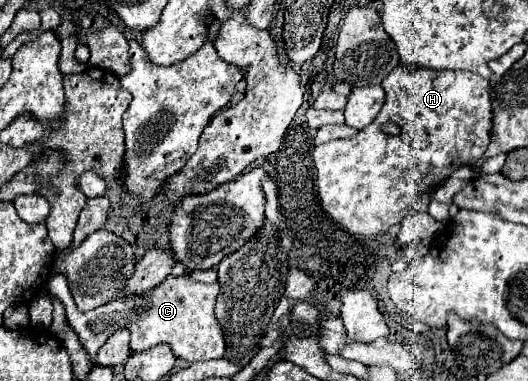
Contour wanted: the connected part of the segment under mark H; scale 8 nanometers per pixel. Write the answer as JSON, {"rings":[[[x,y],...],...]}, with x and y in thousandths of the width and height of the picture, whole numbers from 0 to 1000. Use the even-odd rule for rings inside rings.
{"rings":[[[752,173],[737,189],[737,199],[729,199],[722,226],[729,231],[733,257],[722,294],[699,331],[665,362],[627,367],[597,383],[589,396],[600,446],[600,509],[612,551],[631,572],[631,583],[680,619],[714,619],[733,609],[744,588],[756,588],[778,556],[778,530],[790,514],[847,472],[873,436],[900,436],[900,425],[915,415],[926,378],[930,262],[926,215],[919,205],[881,184]],[[729,320],[748,320],[759,336],[759,352],[725,352],[722,331]]]}

